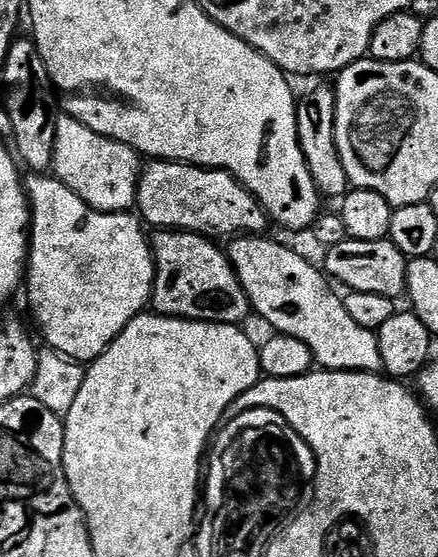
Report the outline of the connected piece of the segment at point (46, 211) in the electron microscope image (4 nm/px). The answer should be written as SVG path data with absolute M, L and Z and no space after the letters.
M30 175L25 178L24 184L26 196L30 203L30 255L26 262L24 294L26 293L31 307L34 308L34 317L38 320L38 329L42 332L43 339L46 340L43 342L49 348L68 355L73 361L92 362L121 335L124 327L128 327L131 319L138 316L150 305L150 296L154 286L154 250L151 238L148 233L146 237L145 231L147 232L147 230L144 228L143 222L133 212L101 213L96 211L92 207L88 207L88 203L84 203L84 199L80 199L80 195L76 195L76 191L69 189L63 181L58 180L53 175Z

